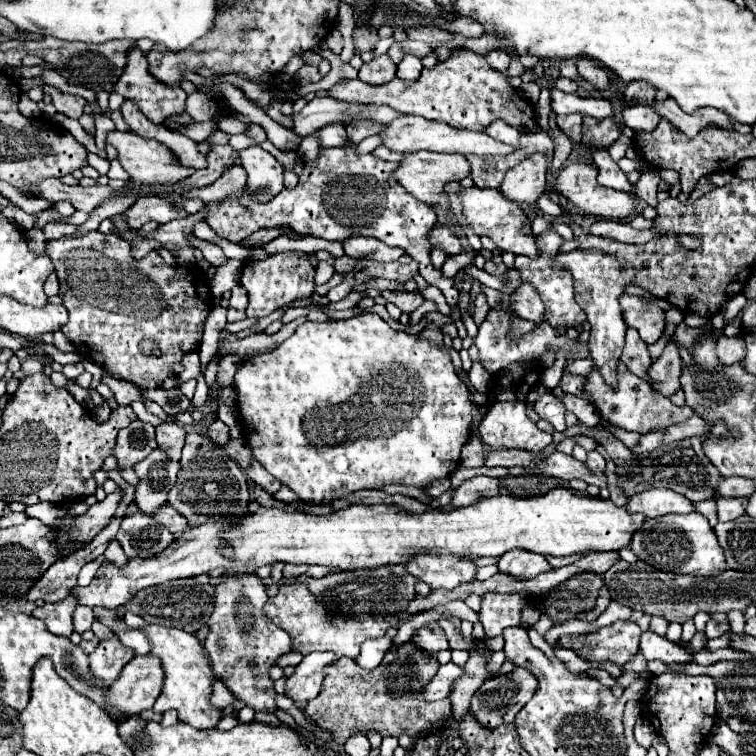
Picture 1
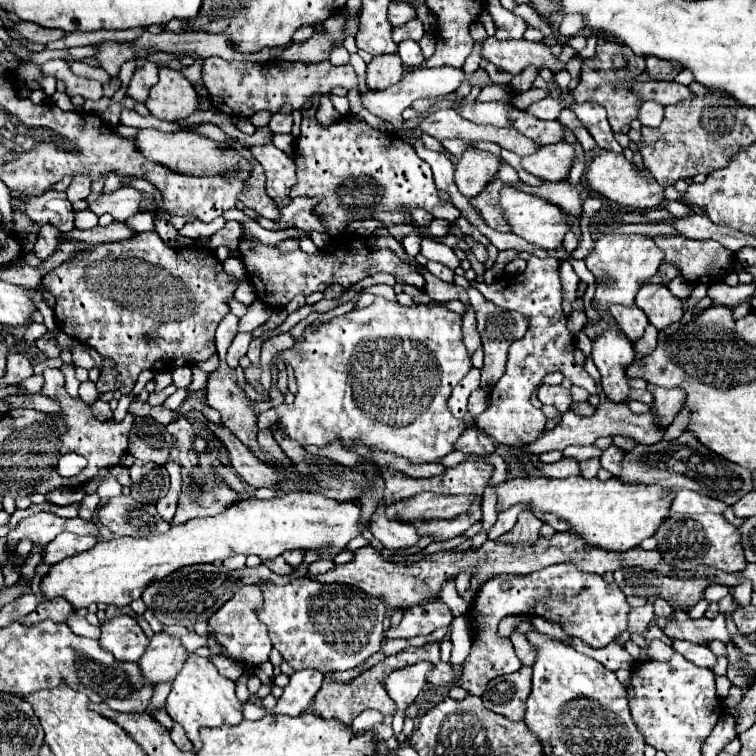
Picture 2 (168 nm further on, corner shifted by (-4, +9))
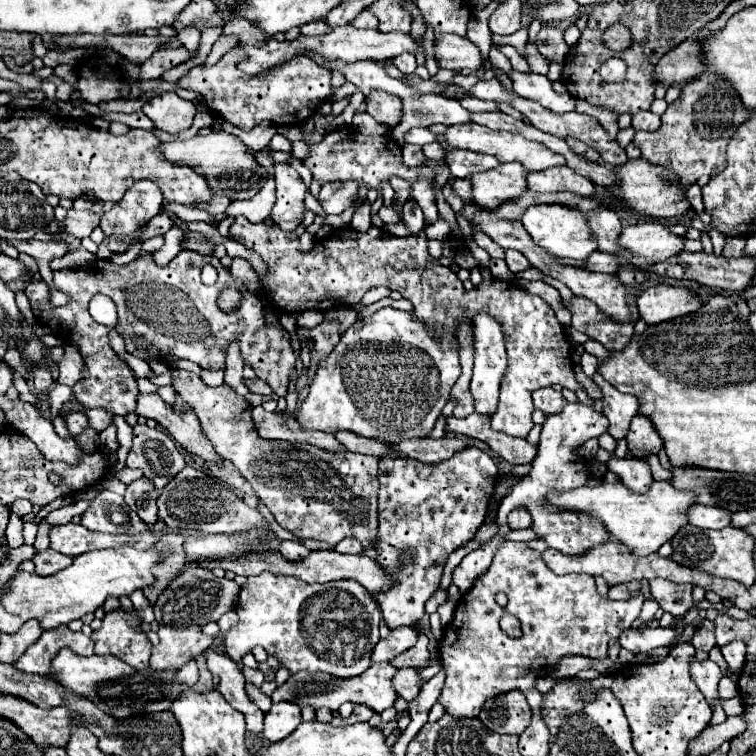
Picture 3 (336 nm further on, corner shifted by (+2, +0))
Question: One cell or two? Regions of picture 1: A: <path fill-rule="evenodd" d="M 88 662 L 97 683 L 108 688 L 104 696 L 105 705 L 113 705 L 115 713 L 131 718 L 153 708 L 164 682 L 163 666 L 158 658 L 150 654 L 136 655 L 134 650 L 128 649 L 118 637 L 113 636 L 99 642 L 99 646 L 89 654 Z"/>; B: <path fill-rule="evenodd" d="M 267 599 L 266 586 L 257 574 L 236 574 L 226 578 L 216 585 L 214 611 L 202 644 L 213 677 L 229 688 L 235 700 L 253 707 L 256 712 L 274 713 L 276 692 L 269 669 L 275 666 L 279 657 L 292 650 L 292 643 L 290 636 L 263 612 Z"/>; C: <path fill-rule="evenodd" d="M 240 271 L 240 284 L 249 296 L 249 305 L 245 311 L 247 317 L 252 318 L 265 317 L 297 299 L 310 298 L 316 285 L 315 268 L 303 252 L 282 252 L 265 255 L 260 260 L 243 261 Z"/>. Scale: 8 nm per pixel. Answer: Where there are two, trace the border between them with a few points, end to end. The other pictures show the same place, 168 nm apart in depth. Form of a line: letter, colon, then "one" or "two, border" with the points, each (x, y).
A: two, border (136, 655), (120, 671), (109, 685), (109, 688)
B: one
C: one

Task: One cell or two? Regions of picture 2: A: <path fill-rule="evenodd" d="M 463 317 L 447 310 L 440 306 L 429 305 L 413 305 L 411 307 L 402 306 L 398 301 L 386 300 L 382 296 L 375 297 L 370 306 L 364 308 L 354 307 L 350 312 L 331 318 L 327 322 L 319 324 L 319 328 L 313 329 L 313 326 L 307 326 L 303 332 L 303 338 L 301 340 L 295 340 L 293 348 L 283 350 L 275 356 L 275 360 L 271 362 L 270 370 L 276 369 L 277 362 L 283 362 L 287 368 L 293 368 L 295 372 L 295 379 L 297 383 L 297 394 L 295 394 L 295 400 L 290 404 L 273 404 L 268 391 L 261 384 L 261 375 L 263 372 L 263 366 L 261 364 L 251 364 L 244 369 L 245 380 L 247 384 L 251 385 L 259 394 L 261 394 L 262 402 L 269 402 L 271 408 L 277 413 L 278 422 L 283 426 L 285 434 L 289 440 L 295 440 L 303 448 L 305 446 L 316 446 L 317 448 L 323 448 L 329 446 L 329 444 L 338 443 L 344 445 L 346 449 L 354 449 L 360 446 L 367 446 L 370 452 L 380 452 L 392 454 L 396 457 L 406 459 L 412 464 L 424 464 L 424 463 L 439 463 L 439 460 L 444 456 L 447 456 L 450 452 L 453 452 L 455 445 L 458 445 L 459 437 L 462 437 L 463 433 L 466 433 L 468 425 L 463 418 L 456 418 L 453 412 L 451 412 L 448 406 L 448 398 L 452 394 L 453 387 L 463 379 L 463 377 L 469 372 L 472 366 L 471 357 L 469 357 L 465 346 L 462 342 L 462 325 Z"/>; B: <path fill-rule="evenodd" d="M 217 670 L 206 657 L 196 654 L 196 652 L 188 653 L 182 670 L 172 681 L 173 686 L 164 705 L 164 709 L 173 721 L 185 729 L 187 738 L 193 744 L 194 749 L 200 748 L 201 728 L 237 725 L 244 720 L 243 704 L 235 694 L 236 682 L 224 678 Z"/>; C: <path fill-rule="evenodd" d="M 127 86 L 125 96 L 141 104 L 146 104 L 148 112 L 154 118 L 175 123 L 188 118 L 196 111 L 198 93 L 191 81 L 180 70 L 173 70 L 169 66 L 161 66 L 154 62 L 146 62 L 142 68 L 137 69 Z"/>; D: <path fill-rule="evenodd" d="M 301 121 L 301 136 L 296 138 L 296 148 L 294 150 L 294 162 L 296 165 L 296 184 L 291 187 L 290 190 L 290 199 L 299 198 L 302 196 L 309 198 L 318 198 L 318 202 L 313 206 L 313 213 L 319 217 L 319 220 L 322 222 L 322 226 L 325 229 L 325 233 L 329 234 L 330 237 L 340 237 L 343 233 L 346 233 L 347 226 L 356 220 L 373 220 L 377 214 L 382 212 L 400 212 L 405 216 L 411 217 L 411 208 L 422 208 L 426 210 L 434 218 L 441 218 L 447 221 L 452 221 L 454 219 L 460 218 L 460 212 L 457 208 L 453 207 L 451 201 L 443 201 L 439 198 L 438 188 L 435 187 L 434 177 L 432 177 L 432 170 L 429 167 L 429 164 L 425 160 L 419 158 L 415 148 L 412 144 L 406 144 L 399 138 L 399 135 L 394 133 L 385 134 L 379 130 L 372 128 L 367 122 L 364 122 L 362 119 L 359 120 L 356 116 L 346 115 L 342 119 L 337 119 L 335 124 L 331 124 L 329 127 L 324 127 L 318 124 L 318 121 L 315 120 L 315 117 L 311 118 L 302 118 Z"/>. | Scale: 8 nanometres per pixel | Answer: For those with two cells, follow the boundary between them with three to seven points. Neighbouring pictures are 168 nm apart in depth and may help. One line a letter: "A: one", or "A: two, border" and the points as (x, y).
A: one
B: one
C: two, border (158, 64), (157, 80), (150, 88), (146, 103)
D: one

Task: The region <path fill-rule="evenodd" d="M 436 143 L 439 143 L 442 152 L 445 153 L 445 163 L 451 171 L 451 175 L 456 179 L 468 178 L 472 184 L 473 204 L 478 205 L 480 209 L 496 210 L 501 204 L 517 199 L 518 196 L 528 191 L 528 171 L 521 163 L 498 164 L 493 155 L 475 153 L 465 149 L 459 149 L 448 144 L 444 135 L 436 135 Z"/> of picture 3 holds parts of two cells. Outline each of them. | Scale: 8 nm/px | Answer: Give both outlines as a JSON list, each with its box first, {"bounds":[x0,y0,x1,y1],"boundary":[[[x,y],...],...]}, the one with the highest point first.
[{"bounds":[436,135,498,179],"boundary":[[[436,135],[436,143],[439,143],[442,152],[445,153],[445,163],[456,179],[470,178],[471,175],[489,171],[498,166],[493,155],[475,153],[465,149],[459,149],[448,144],[444,135]]]},{"bounds":[469,162,528,210],"boundary":[[[518,162],[498,164],[497,167],[489,171],[473,174],[469,178],[472,184],[473,204],[478,205],[480,209],[484,210],[499,209],[501,204],[511,199],[517,199],[518,196],[528,191],[527,177],[527,169]]]}]

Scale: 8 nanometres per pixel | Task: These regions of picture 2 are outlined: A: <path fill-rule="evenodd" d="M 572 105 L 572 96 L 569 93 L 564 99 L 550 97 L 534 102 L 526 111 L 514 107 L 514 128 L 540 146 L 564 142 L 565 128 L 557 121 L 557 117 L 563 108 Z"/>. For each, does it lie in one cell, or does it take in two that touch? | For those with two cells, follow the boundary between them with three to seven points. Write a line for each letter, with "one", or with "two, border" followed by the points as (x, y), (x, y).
A: two, border (526, 110), (539, 119), (556, 120)

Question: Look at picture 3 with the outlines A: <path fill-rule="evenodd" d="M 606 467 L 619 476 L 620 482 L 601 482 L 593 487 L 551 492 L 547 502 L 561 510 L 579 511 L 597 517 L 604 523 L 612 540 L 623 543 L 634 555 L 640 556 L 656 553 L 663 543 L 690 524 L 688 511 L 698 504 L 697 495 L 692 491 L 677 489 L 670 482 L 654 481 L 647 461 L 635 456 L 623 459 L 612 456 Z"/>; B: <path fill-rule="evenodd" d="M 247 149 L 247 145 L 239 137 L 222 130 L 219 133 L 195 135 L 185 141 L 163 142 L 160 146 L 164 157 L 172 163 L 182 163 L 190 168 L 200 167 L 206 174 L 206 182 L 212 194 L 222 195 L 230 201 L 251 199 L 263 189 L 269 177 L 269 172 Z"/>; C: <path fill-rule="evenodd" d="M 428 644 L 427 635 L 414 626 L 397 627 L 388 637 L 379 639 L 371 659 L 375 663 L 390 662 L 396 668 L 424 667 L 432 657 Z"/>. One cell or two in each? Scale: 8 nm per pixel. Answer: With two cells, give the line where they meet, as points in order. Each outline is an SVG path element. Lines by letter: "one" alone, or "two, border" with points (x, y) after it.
A: two, border (654, 481), (644, 492), (636, 492), (619, 482)
B: one
C: two, border (419, 631), (415, 642), (390, 662)

